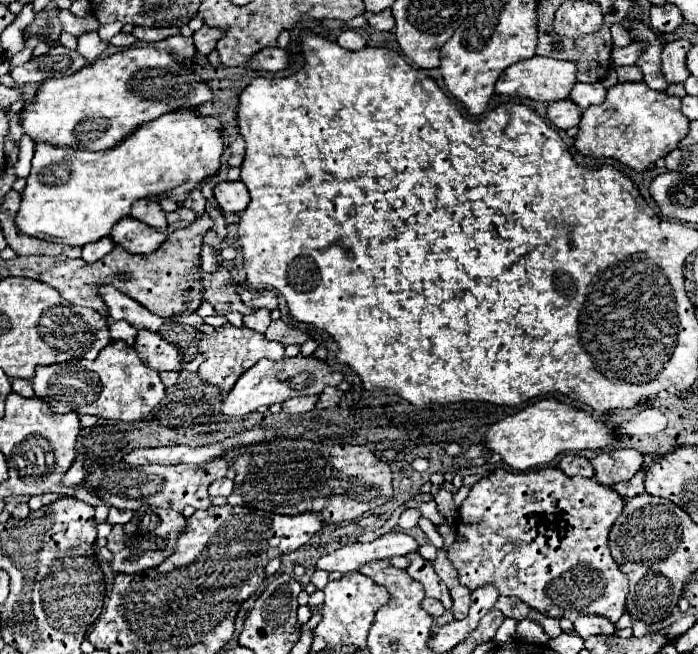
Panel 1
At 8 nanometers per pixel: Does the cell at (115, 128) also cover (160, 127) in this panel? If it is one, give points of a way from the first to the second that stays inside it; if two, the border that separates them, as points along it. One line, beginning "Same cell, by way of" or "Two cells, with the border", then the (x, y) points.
Two cells, with the border (100, 151), (116, 146), (119, 142), (125, 140), (127, 136), (130, 136), (135, 128), (155, 120), (160, 115), (182, 110)

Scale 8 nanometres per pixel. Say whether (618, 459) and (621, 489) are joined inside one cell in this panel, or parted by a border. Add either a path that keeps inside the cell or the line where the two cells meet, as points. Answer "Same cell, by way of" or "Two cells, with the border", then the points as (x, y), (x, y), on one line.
Two cells, with the border (613, 487), (615, 484), (628, 482), (644, 467)

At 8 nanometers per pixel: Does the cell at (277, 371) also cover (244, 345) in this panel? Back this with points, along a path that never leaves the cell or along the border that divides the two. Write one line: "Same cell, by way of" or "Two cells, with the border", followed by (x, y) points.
Two cells, with the border (233, 387), (239, 376), (249, 370), (251, 366), (257, 364), (259, 360), (268, 358), (272, 361), (279, 361), (285, 356)

